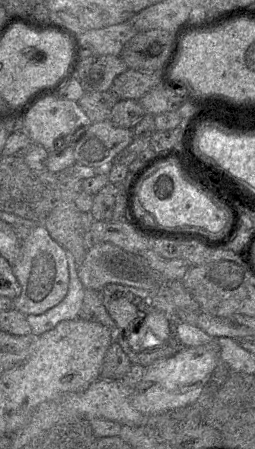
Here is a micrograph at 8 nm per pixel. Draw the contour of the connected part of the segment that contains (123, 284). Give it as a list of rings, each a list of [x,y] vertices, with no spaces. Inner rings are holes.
[[[99,242],[86,251],[84,260],[77,267],[78,277],[85,290],[99,290],[105,308],[115,322],[115,340],[128,355],[132,364],[149,366],[153,362],[169,357],[182,345],[176,343],[176,328],[179,323],[197,325],[200,306],[182,280],[164,278],[159,271],[150,267],[139,254],[127,252],[108,242]],[[148,312],[163,313],[169,321],[170,337],[165,346],[136,351],[129,345],[129,327],[137,318]]]

